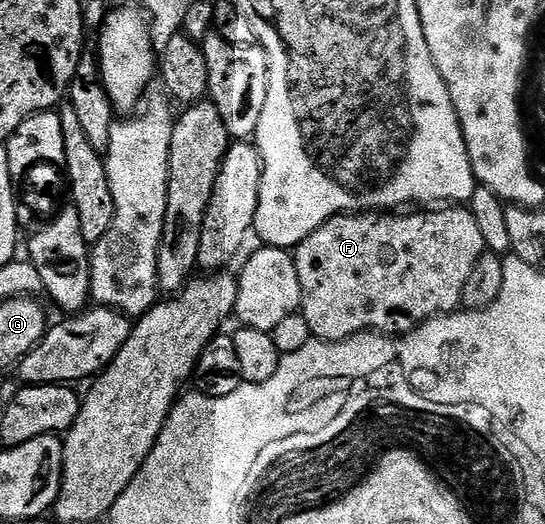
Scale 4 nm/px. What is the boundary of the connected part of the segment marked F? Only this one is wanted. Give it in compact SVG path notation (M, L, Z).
M440 206L435 210L416 210L413 216L408 214L381 214L366 212L363 214L345 214L330 218L314 234L310 234L294 249L296 265L298 266L298 282L302 282L302 302L300 315L306 318L313 337L317 340L345 340L357 336L360 332L379 332L385 336L405 336L414 331L435 316L447 316L455 312L462 305L462 290L474 271L474 262L478 262L480 255L486 251L482 242L482 233L478 230L478 222L474 222L474 214L464 206Z

